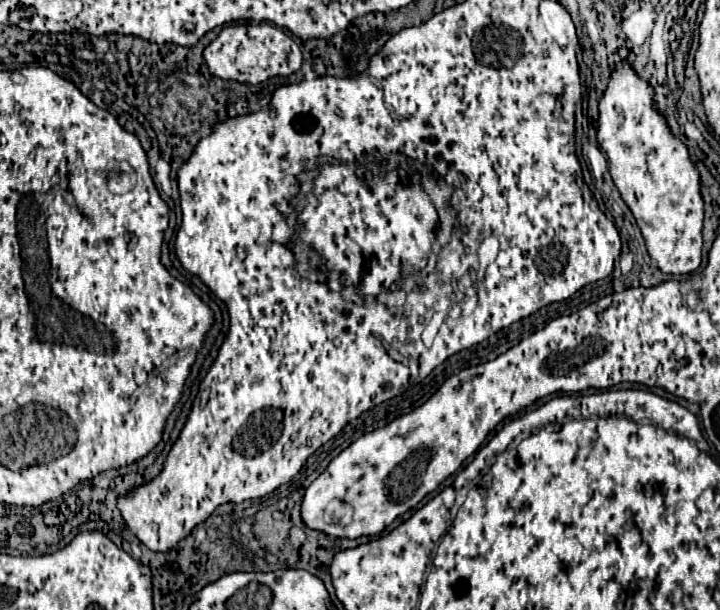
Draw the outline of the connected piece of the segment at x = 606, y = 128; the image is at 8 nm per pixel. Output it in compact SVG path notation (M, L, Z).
M623 61L617 67L617 71L611 75L603 101L599 103L597 139L601 149L611 159L609 161L611 177L643 233L649 257L657 261L663 273L687 275L697 271L701 265L701 247L703 247L703 239L701 239L703 199L699 189L701 177L689 159L685 143L669 131L665 117L655 111L651 99L653 99L651 83L643 83L639 75L633 71L633 67L627 61Z

